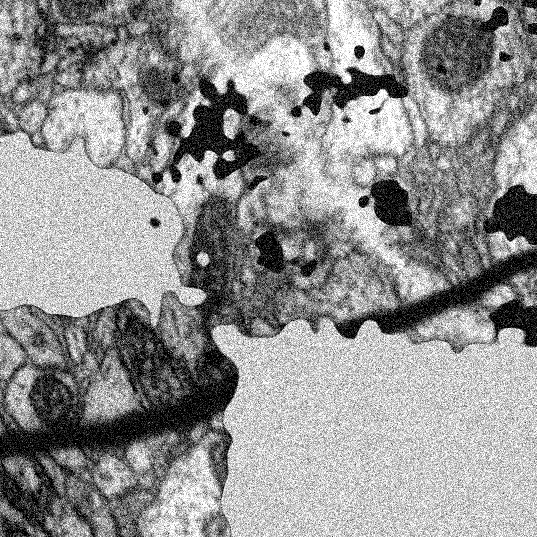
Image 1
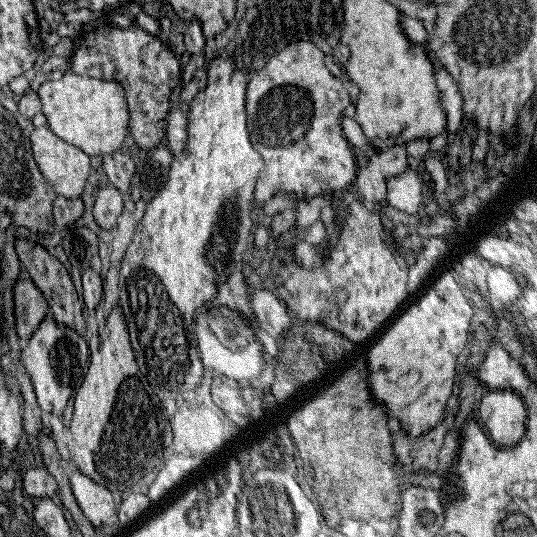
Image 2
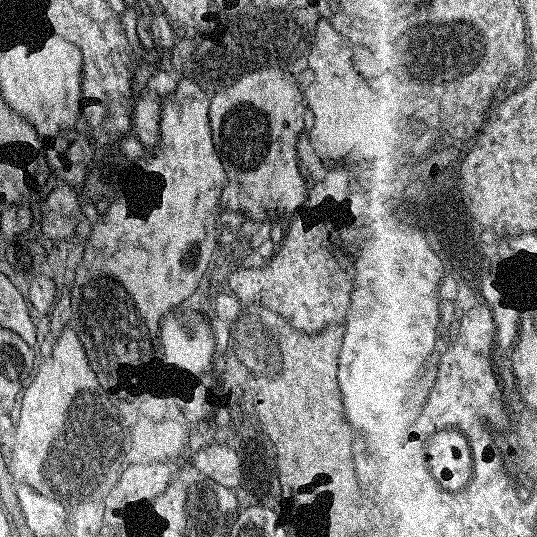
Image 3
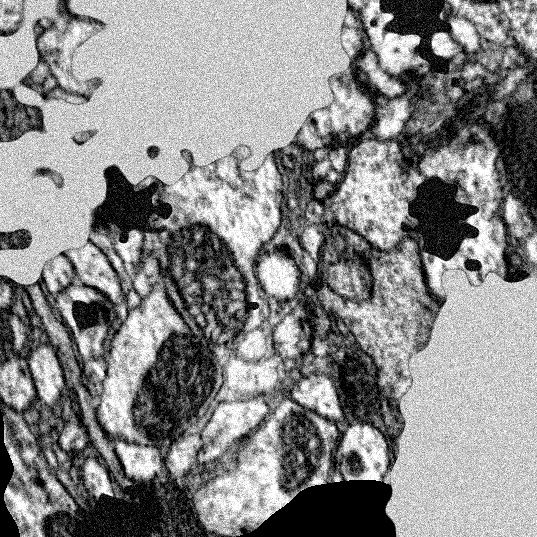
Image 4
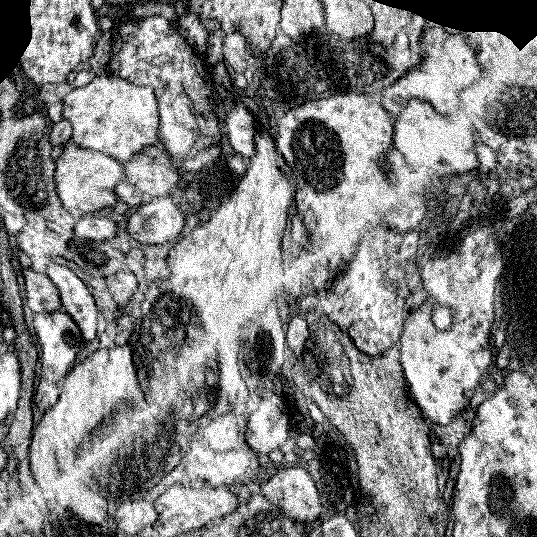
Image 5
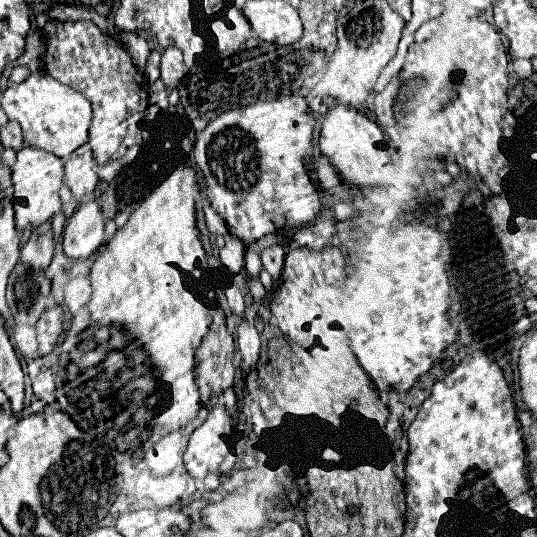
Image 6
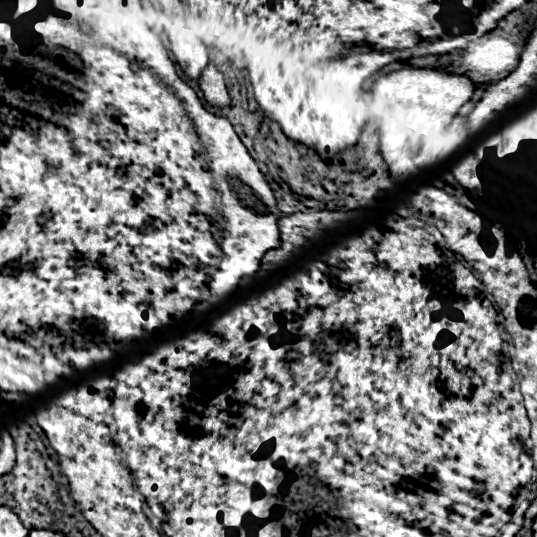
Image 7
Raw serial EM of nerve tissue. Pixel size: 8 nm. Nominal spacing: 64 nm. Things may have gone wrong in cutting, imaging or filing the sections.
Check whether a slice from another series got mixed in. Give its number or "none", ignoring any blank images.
7

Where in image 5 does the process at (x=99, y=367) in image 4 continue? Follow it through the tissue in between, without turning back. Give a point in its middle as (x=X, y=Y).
(x=46, y=397)

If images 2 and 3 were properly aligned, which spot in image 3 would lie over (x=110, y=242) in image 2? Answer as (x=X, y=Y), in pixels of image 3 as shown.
(x=63, y=251)

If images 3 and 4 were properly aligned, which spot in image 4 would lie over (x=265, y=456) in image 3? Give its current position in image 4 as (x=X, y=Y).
(x=363, y=376)

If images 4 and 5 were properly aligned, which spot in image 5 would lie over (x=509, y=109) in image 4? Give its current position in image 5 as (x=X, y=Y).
(x=518, y=233)

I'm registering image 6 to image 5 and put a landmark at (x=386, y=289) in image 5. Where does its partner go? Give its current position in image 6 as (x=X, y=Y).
(x=325, y=305)

